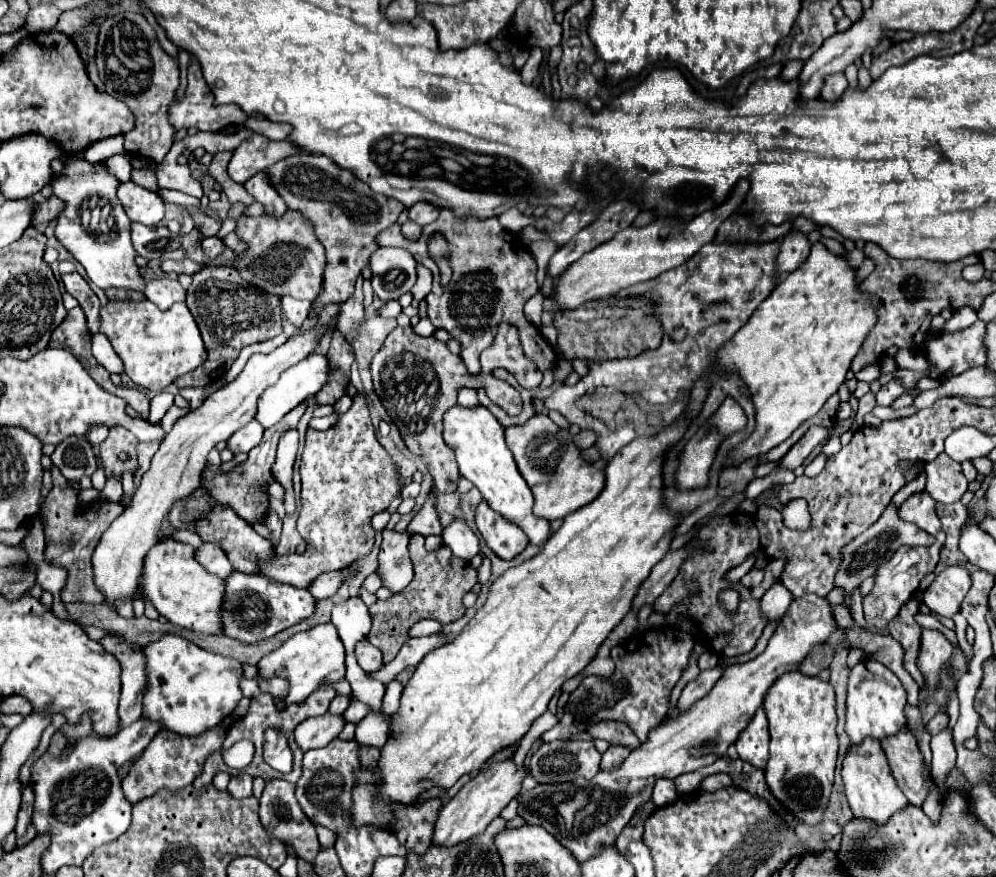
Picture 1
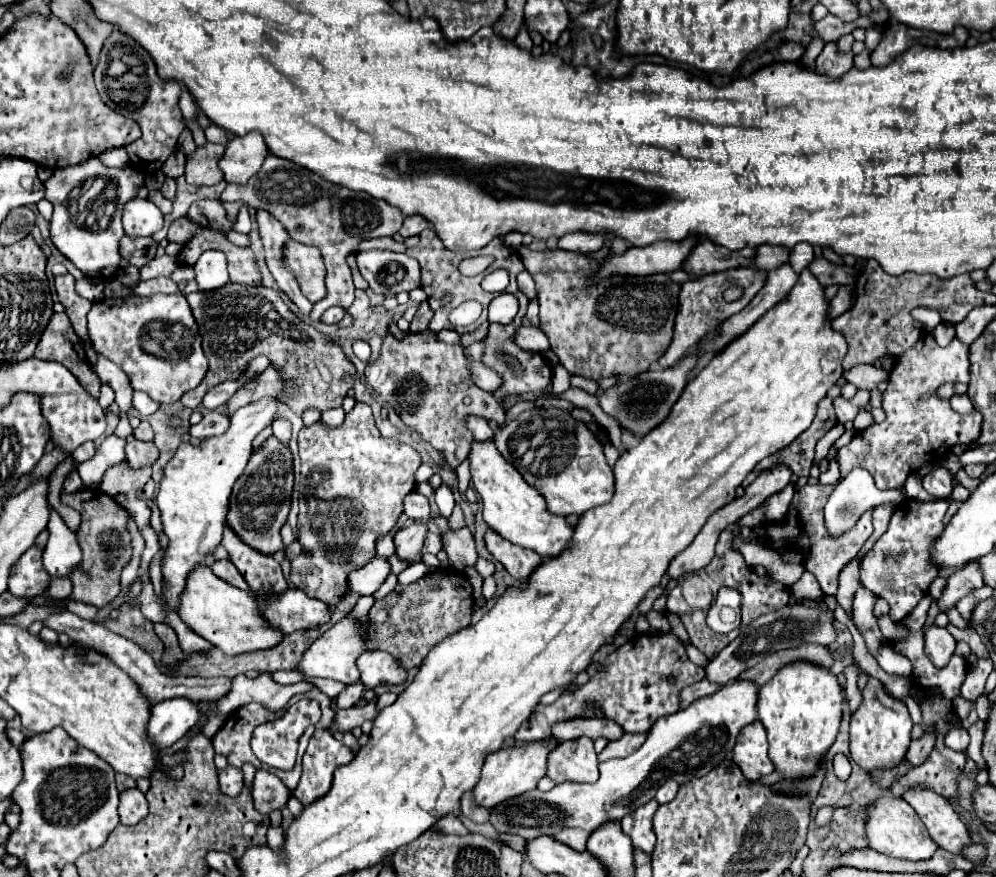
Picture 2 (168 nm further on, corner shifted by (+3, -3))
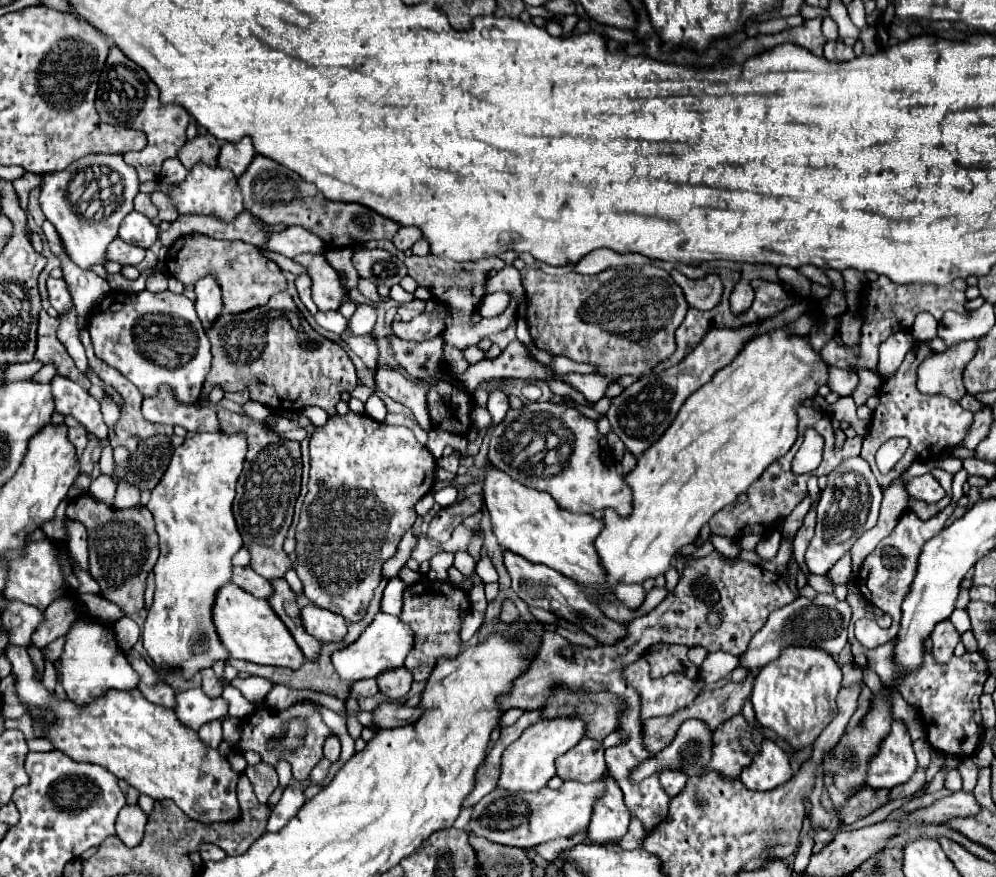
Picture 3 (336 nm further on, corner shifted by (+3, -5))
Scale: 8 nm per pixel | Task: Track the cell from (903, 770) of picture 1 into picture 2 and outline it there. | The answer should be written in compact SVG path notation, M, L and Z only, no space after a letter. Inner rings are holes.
M916 784L908 788L902 798L912 804L912 808L918 812L920 820L940 848L960 854L962 848L970 844L970 834L966 826L944 796L922 784Z

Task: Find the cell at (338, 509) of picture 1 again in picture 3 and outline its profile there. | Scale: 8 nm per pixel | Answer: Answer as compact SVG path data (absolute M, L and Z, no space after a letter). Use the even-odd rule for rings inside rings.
M348 412L346 416L332 416L328 418L328 422L320 428L314 430L312 438L310 438L310 460L312 460L312 468L310 468L310 482L308 482L308 494L306 500L302 504L300 510L300 520L296 526L296 554L298 554L298 562L296 562L296 572L298 578L304 584L304 594L318 606L318 608L326 608L334 614L340 614L344 620L348 622L358 622L362 620L362 616L366 614L366 608L374 596L376 586L382 580L382 562L386 562L388 558L392 558L396 554L396 548L400 544L402 534L414 524L416 520L416 512L414 512L414 504L430 492L432 484L436 482L436 460L434 456L414 438L412 430L406 426L386 426L382 422L372 420L366 414L354 414Z

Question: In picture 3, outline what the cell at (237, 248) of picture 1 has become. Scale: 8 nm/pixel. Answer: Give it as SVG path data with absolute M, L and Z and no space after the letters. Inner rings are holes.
M204 234L178 238L168 250L166 268L182 284L196 284L206 274L214 274L218 286L222 288L224 312L228 314L242 314L254 306L266 306L276 292L284 292L288 286L288 280L278 264L262 256L260 248L238 240L216 240Z

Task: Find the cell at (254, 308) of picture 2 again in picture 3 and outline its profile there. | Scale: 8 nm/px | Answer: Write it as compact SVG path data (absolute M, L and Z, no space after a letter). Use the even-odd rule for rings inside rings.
M278 292L278 294L274 294L274 296L270 298L270 302L268 302L266 306L262 306L262 308L254 308L254 310L242 312L242 314L222 314L222 316L214 322L214 326L208 330L208 338L210 338L210 342L212 342L212 370L210 370L210 374L206 376L206 382L204 382L204 388L202 388L202 398L208 396L208 392L214 388L214 384L220 384L224 390L230 390L230 392L248 390L248 392L250 392L250 398L252 398L254 402L260 402L260 404L264 404L264 406L268 406L268 408L278 410L278 412L300 412L300 410L306 408L306 406L320 406L320 408L326 410L330 416L334 416L334 414L336 414L336 402L340 400L340 394L342 394L342 392L352 392L352 390L356 388L356 384L358 384L356 370L354 370L354 364L350 362L348 354L346 354L336 342L332 342L332 340L328 340L328 338L324 338L324 336L320 336L320 334L306 322L306 318L302 316L302 312L298 310L298 306L294 304L294 300L292 300L292 296L290 296L288 292Z

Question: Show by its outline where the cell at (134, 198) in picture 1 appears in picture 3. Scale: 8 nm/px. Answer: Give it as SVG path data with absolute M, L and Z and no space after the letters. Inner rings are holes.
M132 210L130 214L124 216L118 236L128 244L134 244L140 248L150 248L158 238L158 228L144 214Z

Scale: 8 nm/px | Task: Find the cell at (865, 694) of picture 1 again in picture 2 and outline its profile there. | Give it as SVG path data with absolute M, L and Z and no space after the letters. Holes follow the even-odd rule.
M870 678L860 692L862 704L850 720L850 758L868 772L874 768L892 768L904 758L910 746L912 718L908 708L902 700L892 698L876 678Z

